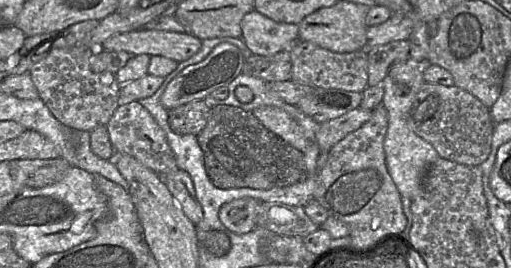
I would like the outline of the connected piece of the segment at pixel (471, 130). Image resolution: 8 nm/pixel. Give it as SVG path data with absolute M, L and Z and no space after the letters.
M424 82L408 116L408 124L419 137L429 142L440 157L469 166L480 166L489 156L495 123L491 109L456 85Z

